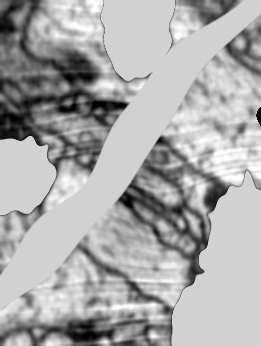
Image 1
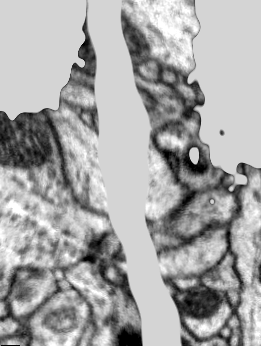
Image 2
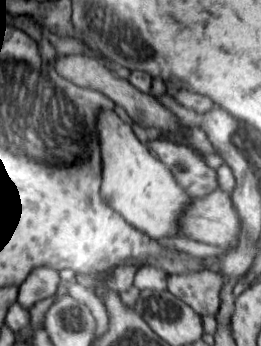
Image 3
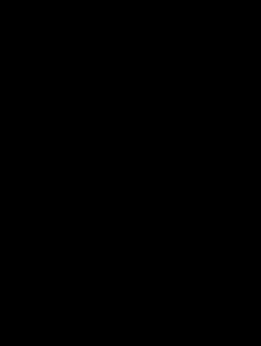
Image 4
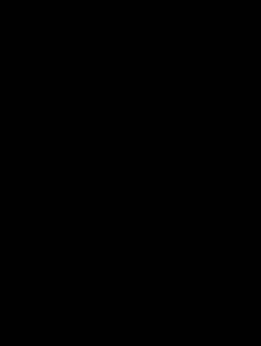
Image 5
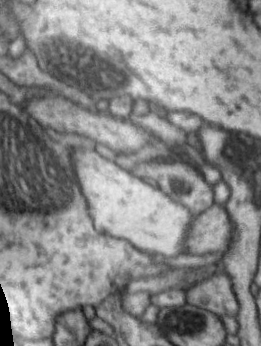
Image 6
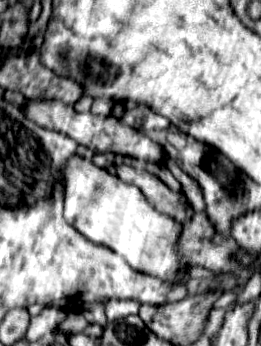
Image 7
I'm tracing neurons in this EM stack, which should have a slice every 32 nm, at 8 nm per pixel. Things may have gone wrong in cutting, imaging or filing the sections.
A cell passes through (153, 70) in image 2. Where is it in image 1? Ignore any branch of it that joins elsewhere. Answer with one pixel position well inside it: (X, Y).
(85, 105)

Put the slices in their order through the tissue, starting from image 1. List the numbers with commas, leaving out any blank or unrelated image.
1, 7, 3, 6, 2

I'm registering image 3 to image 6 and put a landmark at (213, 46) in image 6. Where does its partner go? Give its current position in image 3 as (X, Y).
(249, 25)

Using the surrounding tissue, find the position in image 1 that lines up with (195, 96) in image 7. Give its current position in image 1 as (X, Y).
(206, 133)

